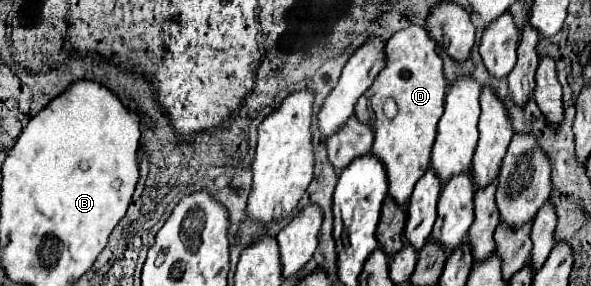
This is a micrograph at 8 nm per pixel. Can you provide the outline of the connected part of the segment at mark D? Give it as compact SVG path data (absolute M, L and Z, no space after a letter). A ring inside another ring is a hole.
M409 25L397 31L385 47L387 67L379 73L373 85L359 97L355 115L361 121L371 123L375 141L371 153L375 153L387 167L389 195L399 203L407 205L415 183L431 165L431 147L437 135L437 123L443 115L445 87L443 59L437 53L437 43L419 25ZM387 99L395 99L399 113L395 119L387 119L383 105Z

